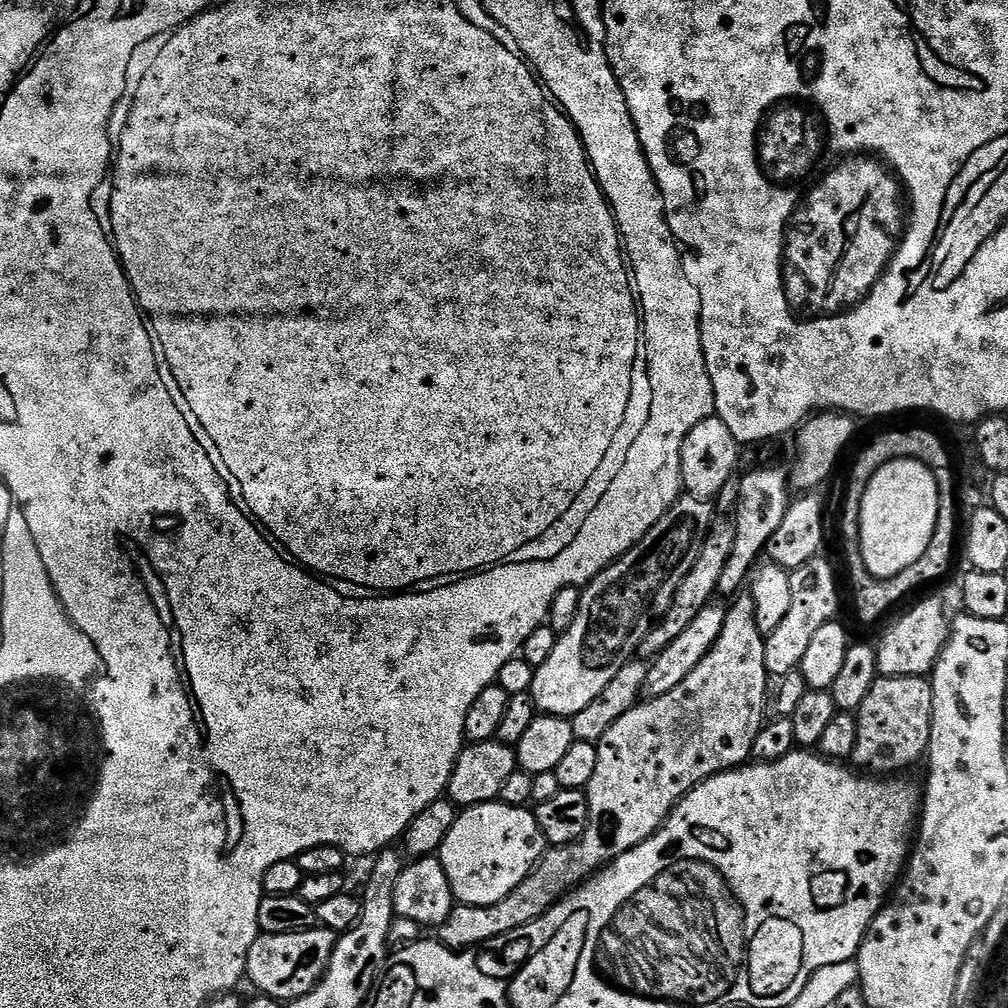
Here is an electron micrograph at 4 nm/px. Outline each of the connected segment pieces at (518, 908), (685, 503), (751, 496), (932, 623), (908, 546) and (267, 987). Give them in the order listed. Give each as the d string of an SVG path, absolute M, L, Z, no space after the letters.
M750 594L737 595L727 605L722 634L718 634L716 645L708 651L706 658L702 658L702 662L698 662L698 666L694 666L694 670L690 670L690 674L686 674L686 678L682 678L682 682L678 682L670 694L637 703L636 707L622 714L622 718L618 718L618 722L614 722L606 734L602 734L596 744L598 766L586 789L588 825L580 838L569 844L549 847L531 874L518 882L518 886L514 886L514 890L510 890L502 902L494 902L490 906L457 903L446 922L438 926L439 943L453 950L475 948L490 938L498 938L542 918L542 914L550 911L569 892L579 888L588 877L596 875L601 868L607 868L619 856L650 839L668 821L668 816L683 796L690 794L701 782L720 772L741 767L751 757L754 738L758 738L766 723L764 699L769 675L764 637L765 633L758 630L754 598Z
M681 495L676 505L625 556L599 572L581 591L574 626L559 633L550 658L546 658L546 662L542 662L542 666L534 674L532 701L543 715L570 718L578 714L578 710L590 706L590 702L594 702L594 698L598 698L598 694L602 694L602 690L606 690L611 680L618 678L618 674L637 655L642 638L646 638L653 624L664 617L678 586L682 586L682 578L690 574L704 537L714 524L712 510L714 511L713 505L707 500Z
M756 468L753 472L741 475L741 488L734 507L734 546L730 550L730 558L726 558L726 570L722 570L719 595L732 598L745 587L746 581L753 575L759 556L765 555L770 538L782 518L786 518L786 510L790 503L790 472L785 468Z
M924 600L916 604L897 624L884 632L880 644L875 645L878 658L877 673L880 676L922 676L927 677L936 667L938 658L948 641L950 615L940 600Z
M917 460L886 462L870 478L858 513L860 562L879 580L902 574L906 566L914 566L930 546L940 513L940 491L934 474Z
M315 927L307 928L301 932L291 932L290 934L270 934L265 932L256 939L254 946L250 946L250 954L246 958L247 983L252 983L256 987L257 993L270 997L272 1000L281 1002L291 1002L302 998L302 994L306 994L324 977L324 972L328 969L330 958L334 954L334 946L336 945L338 936L329 928Z

